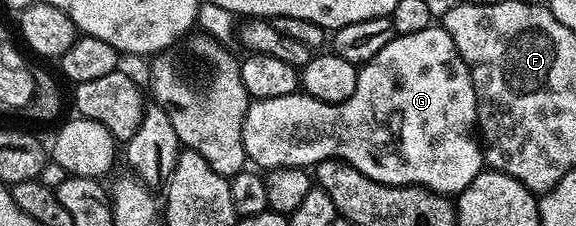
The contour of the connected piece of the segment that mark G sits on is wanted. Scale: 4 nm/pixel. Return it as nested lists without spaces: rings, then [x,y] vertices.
[[[430,26],[427,30],[419,30],[419,34],[403,34],[402,36],[394,35],[391,42],[387,42],[387,46],[383,46],[383,50],[379,50],[379,54],[375,54],[375,58],[371,58],[366,64],[360,65],[357,73],[357,81],[355,82],[355,94],[351,94],[351,98],[347,98],[347,102],[342,104],[328,104],[327,102],[319,102],[313,96],[307,96],[300,91],[295,91],[290,96],[283,98],[267,98],[266,100],[253,100],[250,103],[247,114],[243,118],[243,146],[245,147],[245,155],[250,161],[253,160],[258,169],[272,170],[274,168],[304,168],[306,170],[312,169],[319,162],[324,160],[339,159],[346,160],[351,166],[358,168],[363,174],[367,174],[367,178],[371,178],[375,182],[383,182],[384,184],[413,184],[416,188],[430,188],[433,192],[440,192],[442,194],[459,194],[474,178],[483,171],[483,148],[479,143],[478,137],[475,135],[477,128],[477,91],[473,85],[473,74],[469,70],[469,64],[463,62],[463,58],[459,54],[459,50],[455,46],[455,42],[451,42],[451,34],[447,34],[444,26]]]

